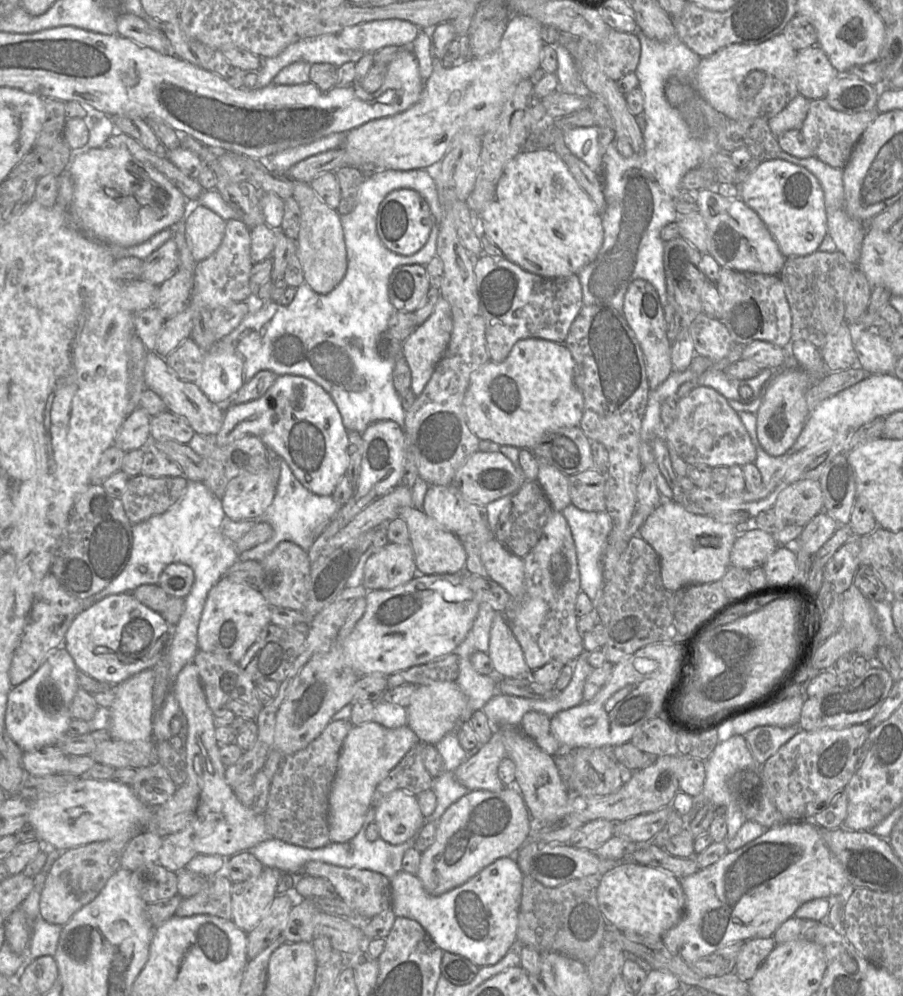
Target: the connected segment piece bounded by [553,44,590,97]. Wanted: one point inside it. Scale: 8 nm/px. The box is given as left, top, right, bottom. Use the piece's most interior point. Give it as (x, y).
(568, 82)

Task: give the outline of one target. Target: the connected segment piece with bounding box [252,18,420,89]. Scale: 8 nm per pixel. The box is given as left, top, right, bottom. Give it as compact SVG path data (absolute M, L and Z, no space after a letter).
M402 19L373 20L349 26L338 33L323 34L320 36L301 39L287 46L280 54L262 59L261 66L257 71L257 83L254 88L263 88L272 84L274 77L286 66L305 61L312 64L330 63L340 67L346 62L356 63L367 53L375 53L386 46L410 46L419 33L419 27Z

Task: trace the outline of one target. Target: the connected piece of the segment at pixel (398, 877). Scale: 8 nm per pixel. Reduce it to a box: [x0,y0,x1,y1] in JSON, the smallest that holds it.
[390,857,524,967]

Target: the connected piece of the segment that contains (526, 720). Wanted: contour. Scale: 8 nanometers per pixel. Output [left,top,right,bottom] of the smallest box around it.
[519,712,564,756]

